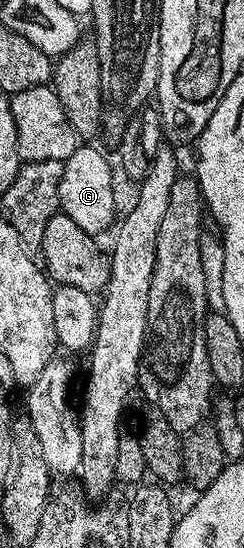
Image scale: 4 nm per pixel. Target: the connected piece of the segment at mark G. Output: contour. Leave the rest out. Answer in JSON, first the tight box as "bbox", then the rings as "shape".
{"bbox":[59,146,117,237],"shape":[[[79,146],[71,154],[71,158],[63,161],[63,176],[59,178],[59,208],[63,215],[71,218],[71,222],[75,222],[75,226],[79,226],[79,230],[83,230],[88,236],[100,237],[100,232],[114,227],[113,215],[117,212],[117,196],[113,193],[113,168],[99,149]]]}

